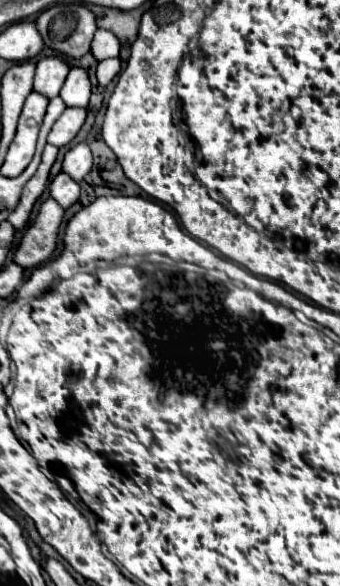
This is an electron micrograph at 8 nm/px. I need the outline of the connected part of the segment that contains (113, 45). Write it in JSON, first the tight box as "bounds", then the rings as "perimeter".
{"bounds":[91,29,121,61],"perimeter":[[[107,29],[95,31],[93,43],[91,43],[91,53],[95,55],[97,61],[109,59],[109,57],[119,57],[119,49],[121,49],[121,43],[111,31],[107,31]]]}

